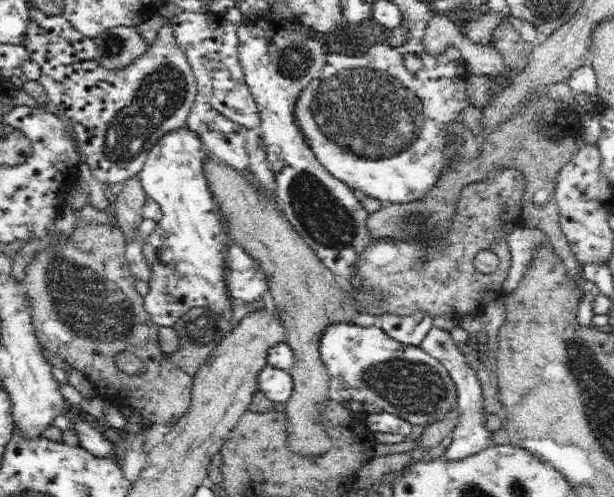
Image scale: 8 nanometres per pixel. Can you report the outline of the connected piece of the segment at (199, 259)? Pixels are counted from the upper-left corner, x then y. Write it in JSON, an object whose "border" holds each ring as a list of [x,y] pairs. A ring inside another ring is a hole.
{"border":[[[188,126],[169,131],[150,149],[142,171],[138,173],[140,185],[146,197],[152,198],[161,207],[162,217],[157,221],[154,231],[148,236],[143,247],[143,258],[151,267],[150,290],[143,297],[145,310],[152,322],[160,326],[174,326],[192,307],[208,307],[218,315],[230,317],[233,299],[229,296],[224,272],[224,259],[228,247],[234,240],[228,234],[228,218],[220,212],[214,194],[208,188],[208,178],[204,174],[204,159],[209,157],[208,150],[202,146],[202,139]]]}

